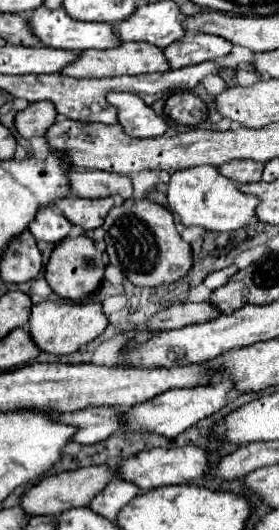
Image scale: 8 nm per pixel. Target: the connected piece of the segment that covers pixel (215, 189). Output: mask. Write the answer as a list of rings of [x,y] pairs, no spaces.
[[[195,166],[177,170],[169,182],[169,210],[179,216],[183,226],[199,226],[207,232],[229,232],[243,228],[253,216],[259,204],[257,196],[249,196],[237,190],[237,184],[221,176],[215,166]]]

